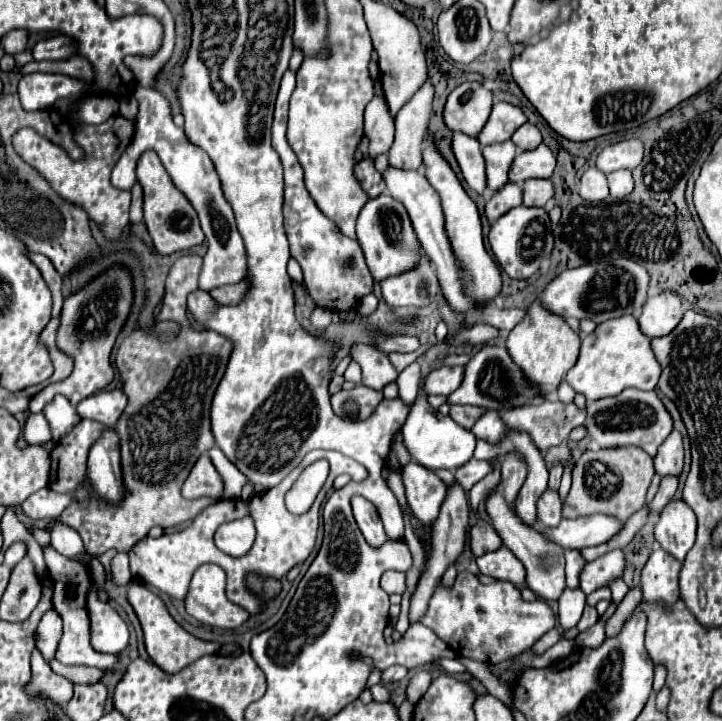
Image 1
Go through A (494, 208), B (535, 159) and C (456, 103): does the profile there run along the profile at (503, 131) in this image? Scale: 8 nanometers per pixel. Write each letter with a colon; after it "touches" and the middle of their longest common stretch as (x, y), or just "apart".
A: apart
B: apart
C: touches (487, 120)

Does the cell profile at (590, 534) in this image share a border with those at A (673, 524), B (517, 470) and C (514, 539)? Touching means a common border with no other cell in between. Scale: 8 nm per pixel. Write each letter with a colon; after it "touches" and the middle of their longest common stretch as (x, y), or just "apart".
A: apart
B: apart
C: touches (550, 541)

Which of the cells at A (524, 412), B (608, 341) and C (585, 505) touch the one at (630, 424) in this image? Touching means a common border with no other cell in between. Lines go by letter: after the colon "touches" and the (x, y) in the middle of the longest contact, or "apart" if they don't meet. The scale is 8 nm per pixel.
A: touches (585, 417)
B: touches (621, 392)
C: touches (629, 446)

